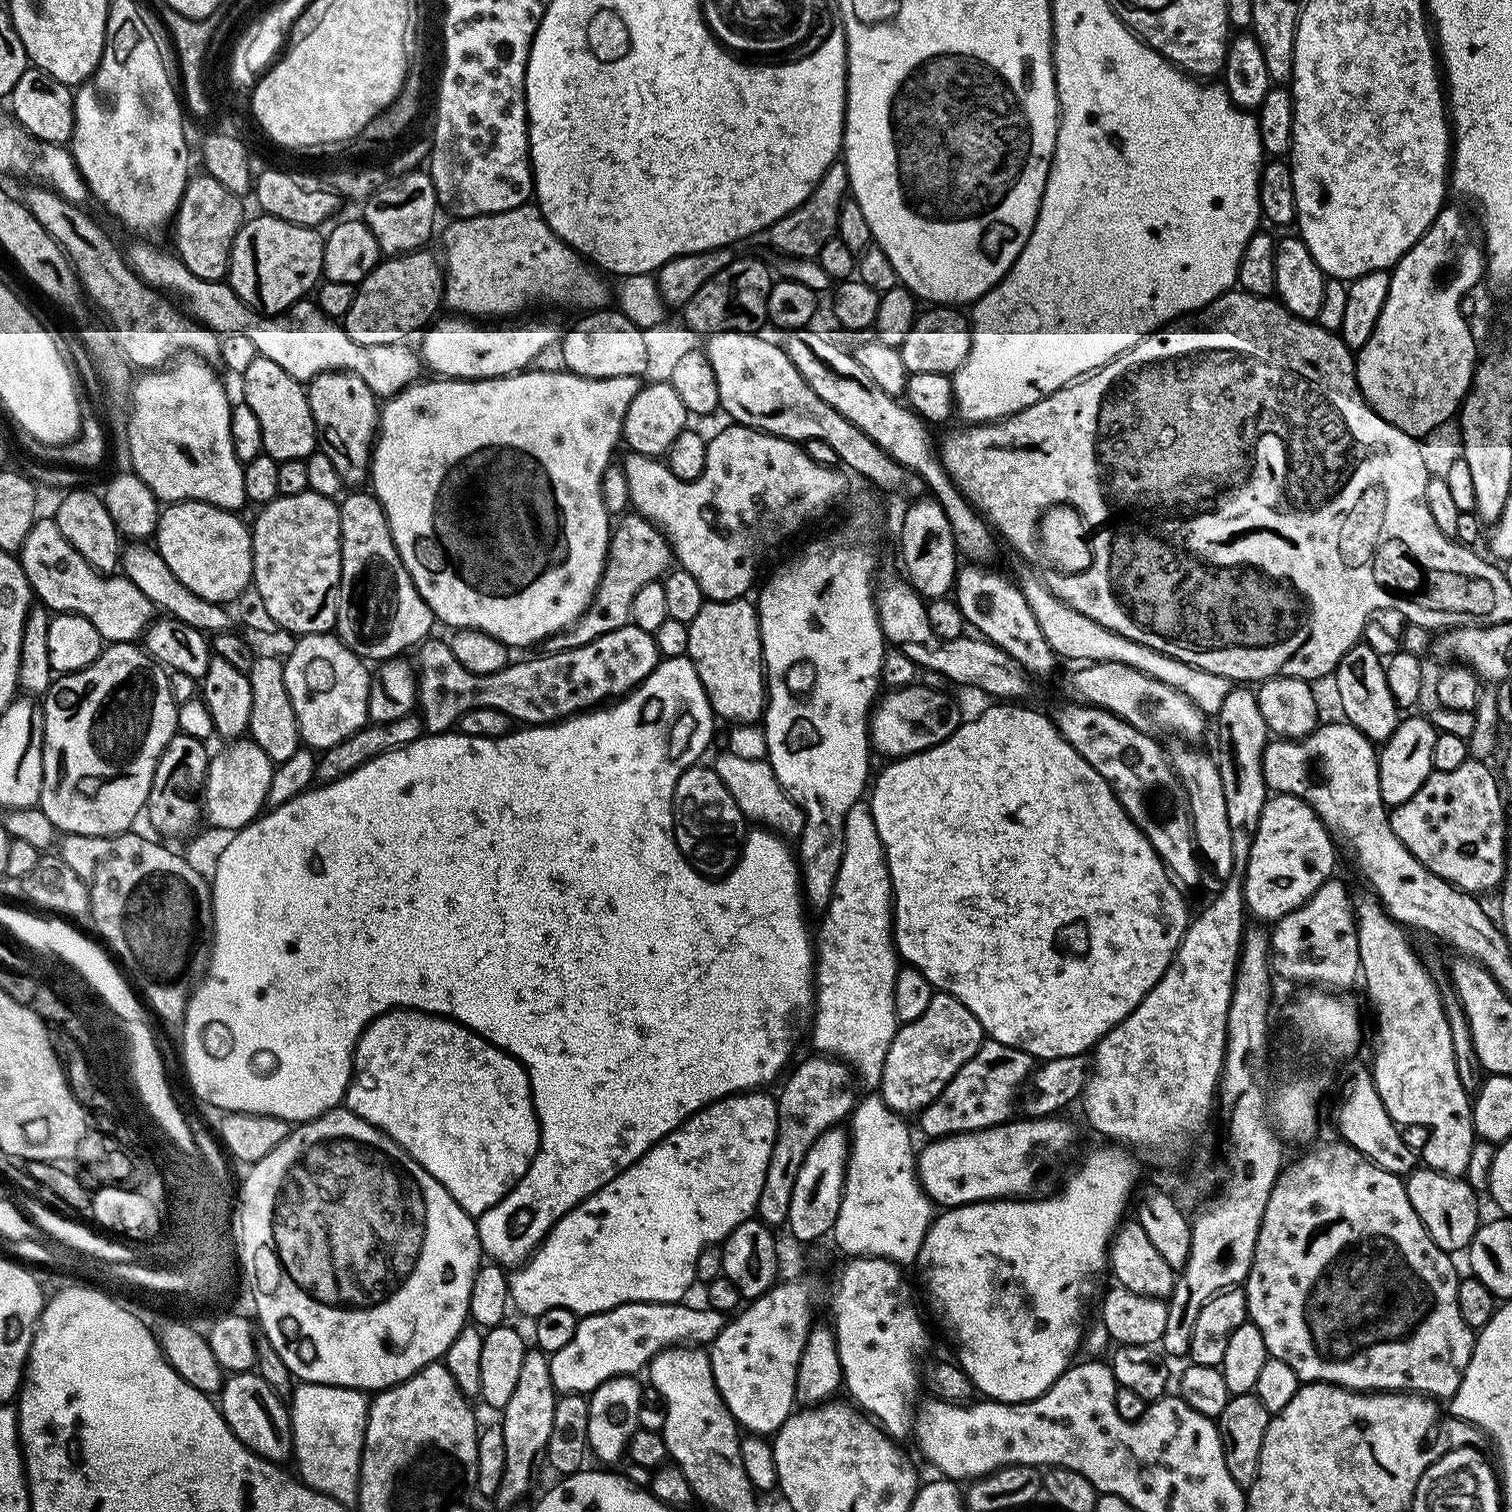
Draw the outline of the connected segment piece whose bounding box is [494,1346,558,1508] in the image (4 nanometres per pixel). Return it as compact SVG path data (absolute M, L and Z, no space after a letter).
M532 1346L525 1351L524 1357L522 1358L522 1370L518 1374L518 1383L514 1386L514 1394L510 1394L510 1402L506 1402L506 1406L502 1410L502 1418L499 1421L499 1424L502 1428L502 1437L505 1442L505 1469L502 1470L502 1480L501 1485L498 1486L498 1490L494 1497L494 1503L497 1504L500 1508L512 1508L516 1503L519 1502L520 1499L523 1498L524 1495L527 1494L528 1491L532 1488L532 1475L536 1472L536 1463L541 1463L542 1454L547 1453L548 1451L548 1443L550 1442L550 1430L554 1426L554 1406L556 1405L556 1401L558 1399L558 1393L556 1387L554 1386L554 1382L550 1378L550 1356L547 1352L541 1352L539 1348Z

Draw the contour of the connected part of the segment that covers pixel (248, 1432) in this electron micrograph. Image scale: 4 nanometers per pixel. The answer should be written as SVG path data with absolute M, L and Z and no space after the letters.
M257 1371L233 1372L218 1393L218 1407L236 1440L264 1460L284 1464L293 1457L292 1419L285 1403Z

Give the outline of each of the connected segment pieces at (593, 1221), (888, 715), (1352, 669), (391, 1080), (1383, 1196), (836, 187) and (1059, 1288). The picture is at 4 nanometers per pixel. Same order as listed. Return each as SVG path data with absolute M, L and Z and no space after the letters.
M767 1091L737 1092L701 1108L593 1196L570 1209L550 1229L530 1259L509 1275L511 1307L529 1318L555 1308L565 1308L583 1318L623 1304L683 1301L688 1287L697 1283L698 1254L704 1248L719 1245L755 1213L778 1126L777 1097L764 1092Z
M913 682L909 688L900 688L889 696L881 695L870 717L871 747L885 758L899 758L915 752L925 752L938 742L950 738L950 734L954 734L954 730L960 727L962 715L960 716L959 710L952 705L951 698L943 696L940 690L936 686L925 686L919 682Z
M1361 642L1346 650L1334 673L1336 696L1340 699L1341 710L1344 711L1343 719L1373 742L1388 740L1402 719L1401 709L1396 707L1394 696L1386 686L1384 666L1385 661L1381 656L1370 645Z
M393 1008L391 1012L384 1012L369 1022L356 1044L356 1054L352 1057L352 1080L342 1104L349 1112L358 1114L358 1118L381 1128L391 1140L398 1142L398 1146L402 1146L402 1150L406 1150L406 1154L410 1154L410 1158L414 1158L418 1166L427 1170L451 1194L454 1202L458 1202L458 1206L462 1206L462 1210L473 1218L478 1218L483 1212L493 1208L524 1177L540 1148L540 1124L536 1120L530 1078L523 1064L509 1052L504 1052L490 1041L483 1040L476 1032L471 1032L464 1024L449 1020L447 1016L418 1012L415 1008Z
M1335 1143L1320 1144L1302 1153L1293 1164L1291 1161L1281 1171L1276 1185L1270 1190L1258 1230L1258 1242L1254 1246L1252 1265L1242 1285L1248 1303L1248 1320L1262 1330L1262 1342L1266 1342L1269 1357L1286 1362L1286 1366L1290 1366L1303 1383L1336 1384L1340 1388L1351 1388L1353 1392L1411 1392L1429 1398L1451 1398L1462 1382L1474 1343L1474 1330L1466 1326L1462 1310L1458 1310L1461 1277L1456 1276L1453 1257L1443 1252L1430 1238L1426 1226L1422 1226L1414 1206L1410 1206L1408 1190L1401 1177L1390 1174L1390 1170L1382 1170L1382 1166L1367 1160L1361 1152L1354 1150L1354 1146Z
M837 158L826 170L826 174L818 183L815 190L790 214L778 218L772 227L767 229L766 237L777 248L784 252L788 258L816 258L819 257L822 246L832 236L836 235L838 226L838 210L844 205L846 197L849 195L848 168L843 159Z
M1120 1146L1104 1147L1108 1148L1094 1149L1081 1162L1080 1169L1065 1182L1064 1189L1062 1189L1062 1184L1055 1194L1048 1194L1043 1198L1009 1198L963 1204L961 1208L941 1211L928 1227L928 1233L922 1242L920 1253L916 1255L914 1264L915 1267L920 1267L920 1280L924 1283L925 1290L928 1291L928 1300L932 1303L933 1310L940 1315L941 1322L950 1331L956 1332L957 1358L955 1359L958 1361L960 1371L968 1375L973 1389L981 1397L999 1400L1001 1404L1022 1404L1025 1400L1038 1398L1070 1367L1074 1360L1072 1355L1075 1354L1076 1348L1078 1352L1081 1347L1082 1328L1079 1328L1079 1324L1080 1315L1084 1312L1084 1303L1091 1298L1092 1291L1096 1288L1096 1279L1109 1267L1108 1246L1112 1243L1112 1235L1116 1233L1117 1228L1125 1219L1124 1211L1127 1208L1129 1211L1130 1201L1133 1199L1132 1187L1136 1184L1136 1168L1128 1164L1129 1153Z

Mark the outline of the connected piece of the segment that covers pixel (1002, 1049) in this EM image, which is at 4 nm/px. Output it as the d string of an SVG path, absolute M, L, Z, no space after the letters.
M988 1038L980 1049L946 1082L942 1094L934 1098L919 1113L920 1128L925 1137L956 1136L960 1132L977 1132L996 1124L1007 1124L1013 1119L1012 1107L1017 1107L1018 1097L1034 1071L1034 1058L1021 1048L1006 1046Z

